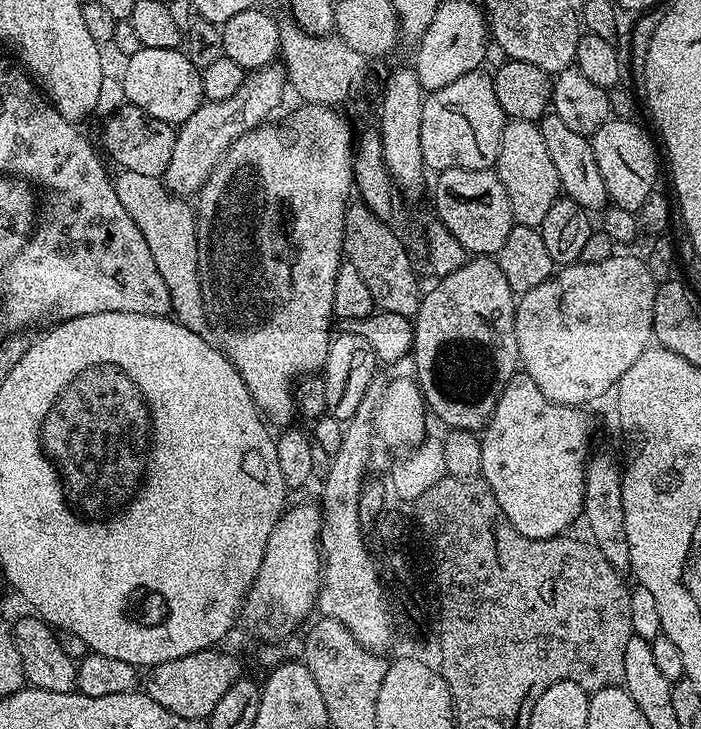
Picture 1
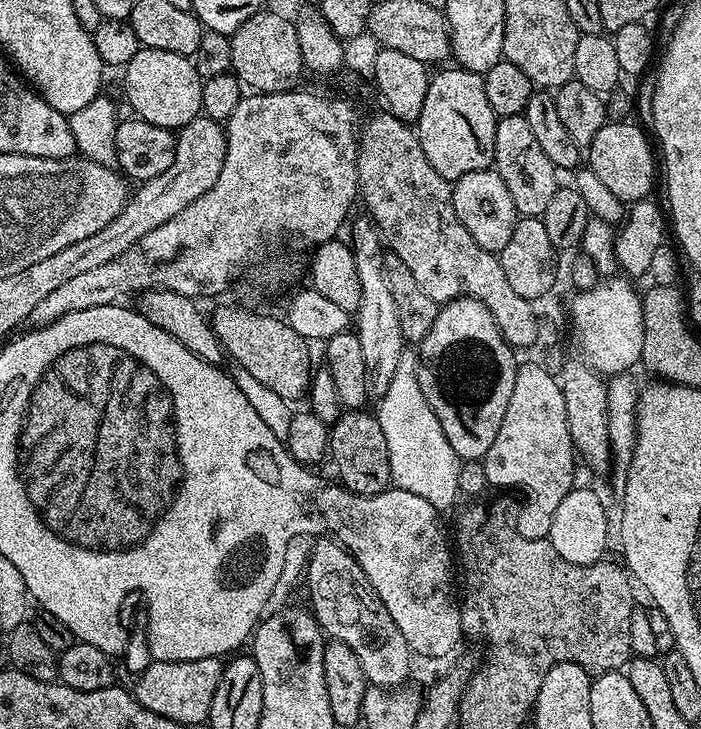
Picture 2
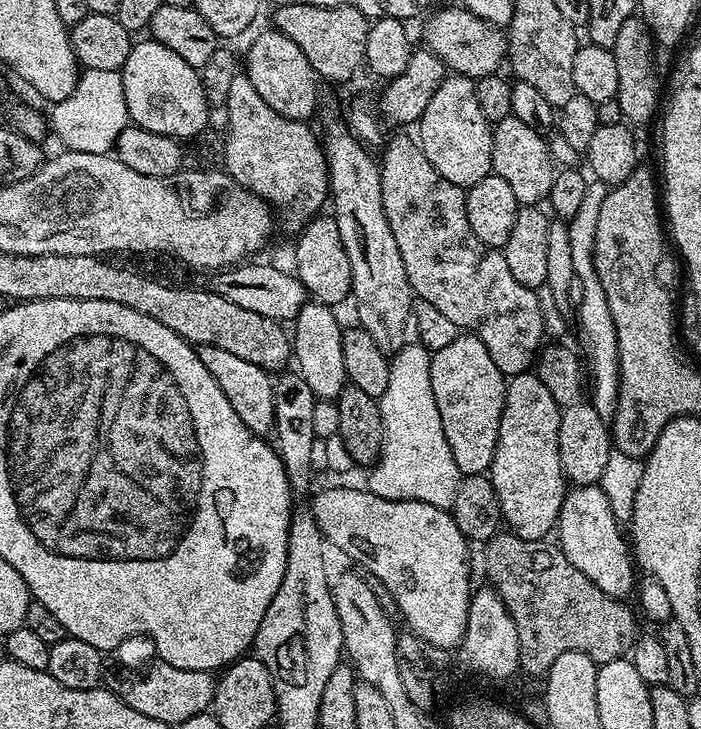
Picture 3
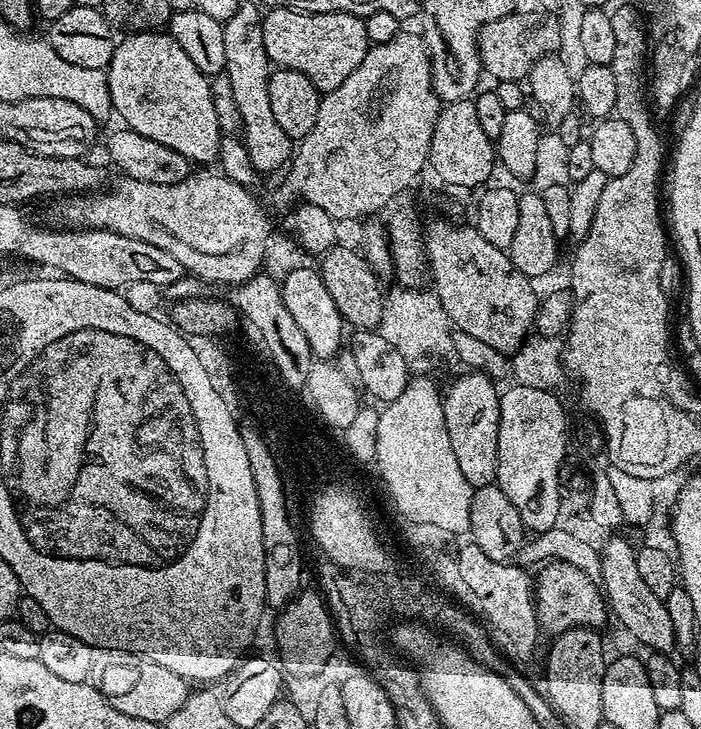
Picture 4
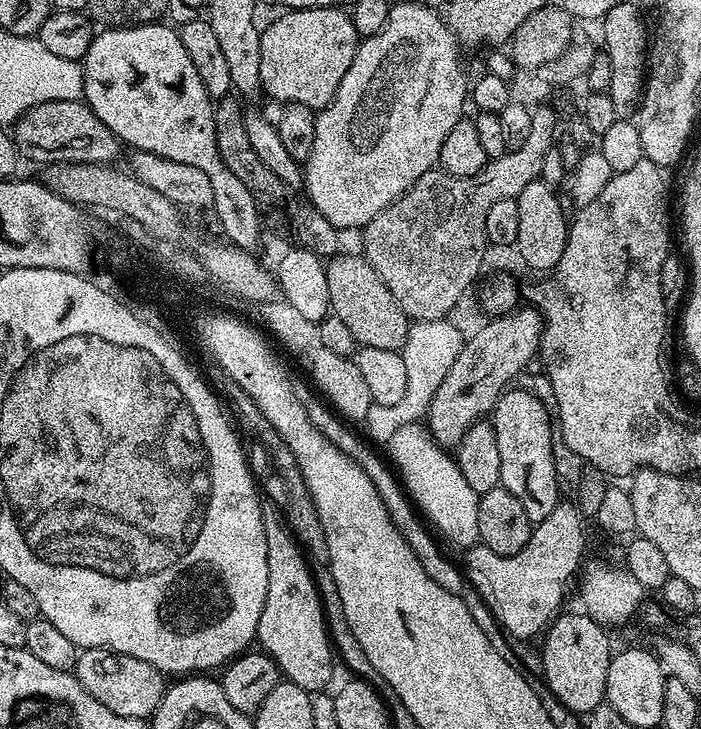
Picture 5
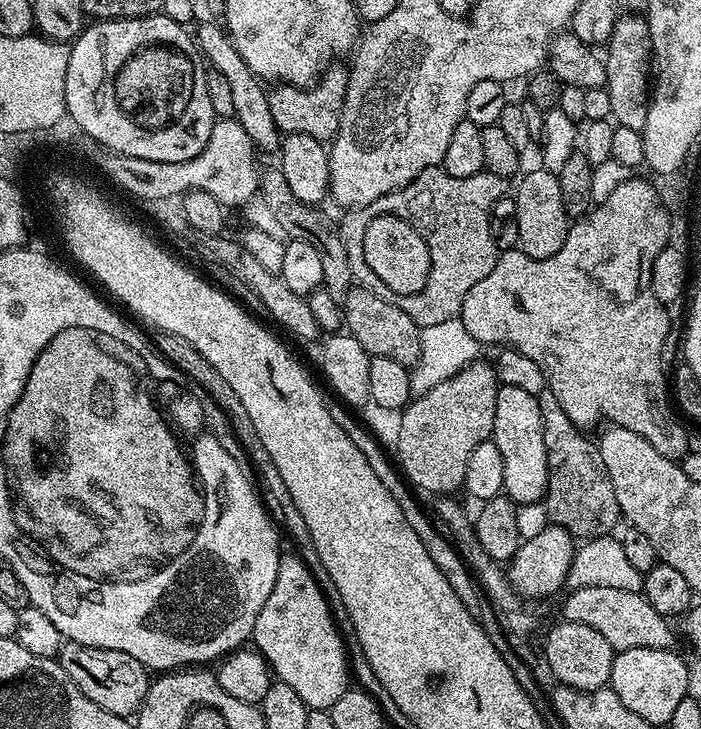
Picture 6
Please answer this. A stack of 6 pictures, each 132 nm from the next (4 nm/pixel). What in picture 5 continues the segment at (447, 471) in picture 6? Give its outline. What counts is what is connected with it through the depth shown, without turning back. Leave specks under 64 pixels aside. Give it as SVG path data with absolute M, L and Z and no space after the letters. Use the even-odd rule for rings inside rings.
M517 306L511 312L488 318L474 338L459 345L454 366L442 378L442 386L434 390L426 417L429 432L441 447L457 446L470 428L491 413L509 385L529 367L527 364L537 359L544 317L535 307L524 307Z

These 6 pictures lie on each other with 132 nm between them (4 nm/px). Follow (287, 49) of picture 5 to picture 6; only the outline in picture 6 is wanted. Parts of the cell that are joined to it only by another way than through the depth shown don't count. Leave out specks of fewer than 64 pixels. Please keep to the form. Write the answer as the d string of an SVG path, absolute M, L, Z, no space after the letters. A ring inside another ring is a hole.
M340 62L329 64L328 69L320 75L320 79L306 88L277 83L268 93L274 126L278 126L284 134L310 134L310 138L331 141L342 122L342 106L346 98L347 85L348 68L340 65Z

